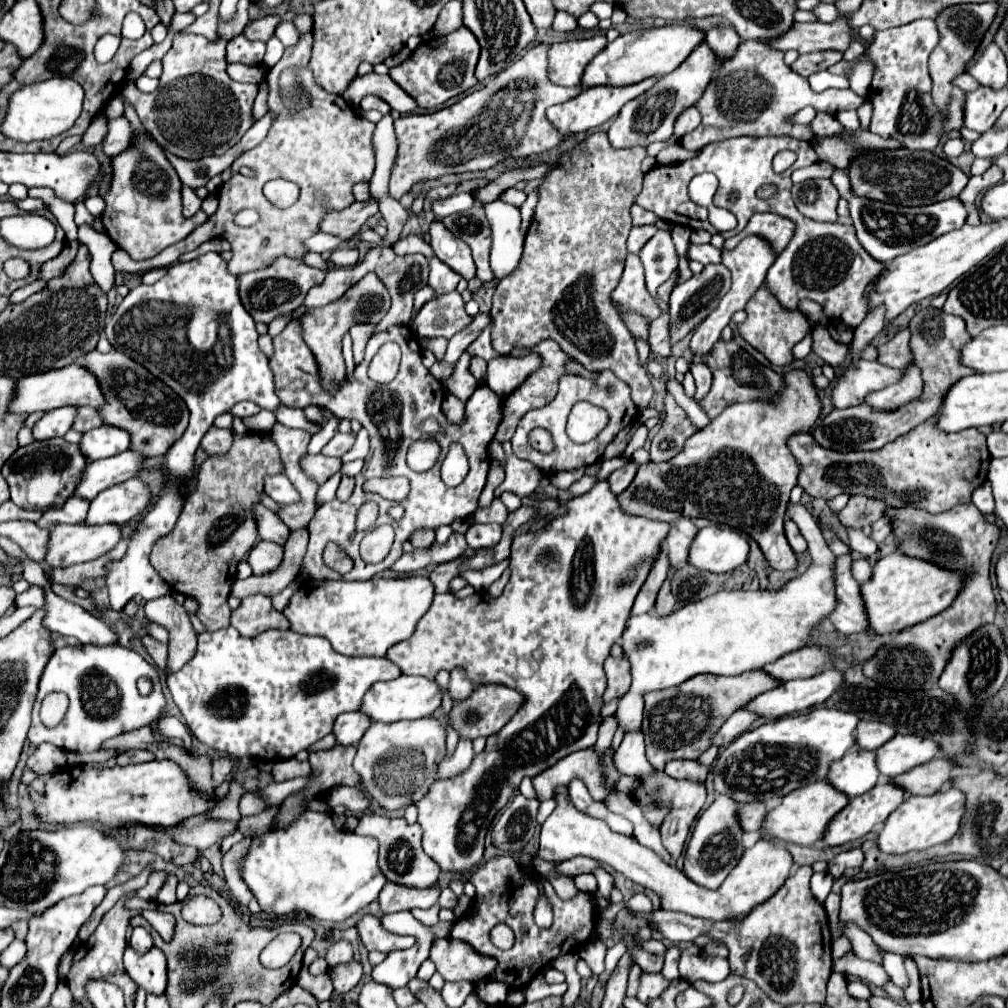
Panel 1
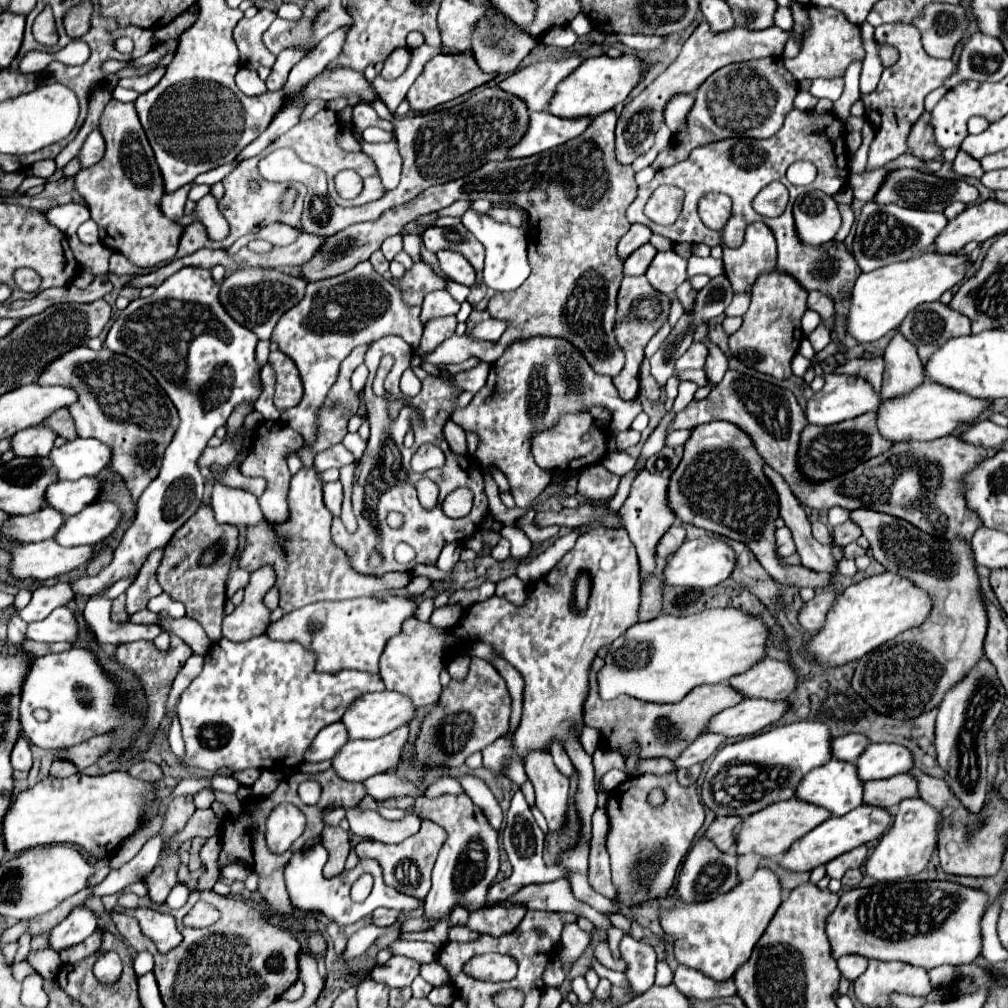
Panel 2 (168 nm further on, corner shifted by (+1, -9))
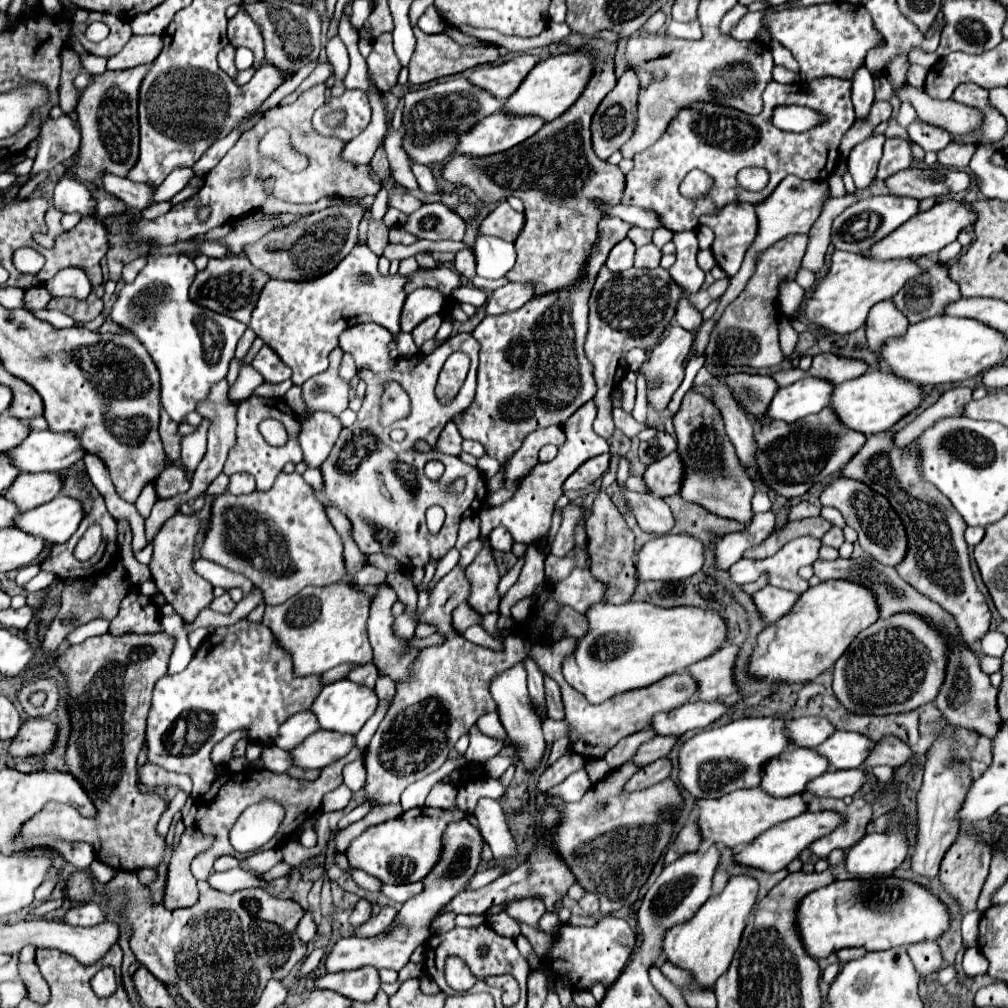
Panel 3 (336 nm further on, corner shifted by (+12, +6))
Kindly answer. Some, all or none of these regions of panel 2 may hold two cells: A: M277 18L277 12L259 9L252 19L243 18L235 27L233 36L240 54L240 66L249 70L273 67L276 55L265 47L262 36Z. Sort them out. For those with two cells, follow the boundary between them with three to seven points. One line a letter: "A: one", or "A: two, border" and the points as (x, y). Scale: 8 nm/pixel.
A: one

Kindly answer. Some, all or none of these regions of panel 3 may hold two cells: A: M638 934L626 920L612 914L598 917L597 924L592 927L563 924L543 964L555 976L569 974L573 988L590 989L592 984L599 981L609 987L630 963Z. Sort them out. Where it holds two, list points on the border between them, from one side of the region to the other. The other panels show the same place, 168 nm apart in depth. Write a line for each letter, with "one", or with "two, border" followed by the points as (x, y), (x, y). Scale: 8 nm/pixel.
A: one

